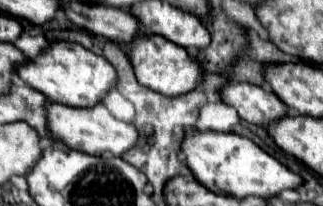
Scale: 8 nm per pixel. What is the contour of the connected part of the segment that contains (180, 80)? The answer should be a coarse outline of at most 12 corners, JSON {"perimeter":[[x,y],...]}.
{"perimeter":[[157,34],[127,46],[139,84],[189,94],[205,70]]}

